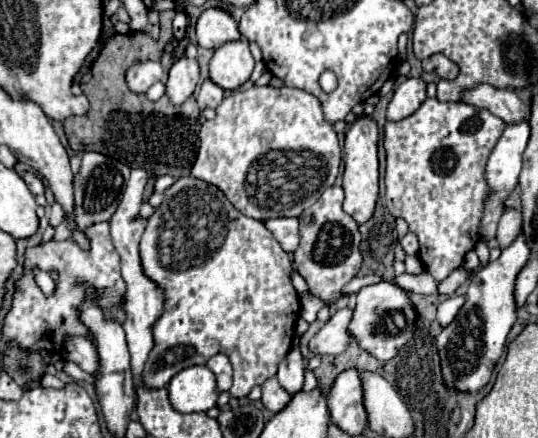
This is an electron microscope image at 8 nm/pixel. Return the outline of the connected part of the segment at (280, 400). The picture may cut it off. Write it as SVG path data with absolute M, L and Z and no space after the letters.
M276 378L266 380L266 384L262 384L262 404L270 410L270 412L280 412L288 402L290 402L290 394L280 386L280 382Z

